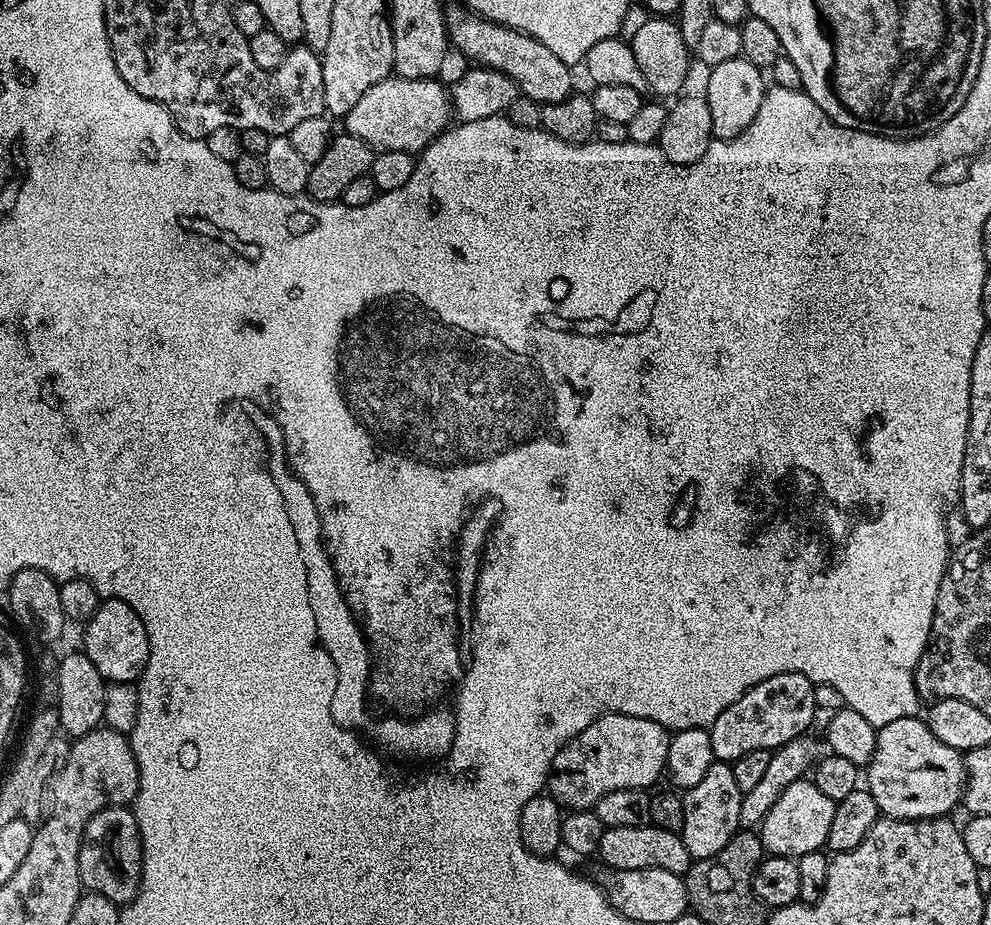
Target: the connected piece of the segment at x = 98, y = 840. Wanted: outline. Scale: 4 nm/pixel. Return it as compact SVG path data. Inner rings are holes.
M109 806L90 818L78 854L80 882L87 891L102 894L118 906L127 906L140 893L142 838L136 813L128 806Z

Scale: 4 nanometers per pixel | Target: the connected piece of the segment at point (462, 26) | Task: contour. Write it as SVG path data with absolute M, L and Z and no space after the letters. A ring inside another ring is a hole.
M449 7L446 12L448 25L448 39L451 47L456 48L464 56L469 56L477 65L493 68L510 78L520 88L520 95L529 96L531 100L543 106L562 102L573 95L572 72L573 69L558 54L554 54L542 42L538 42L530 34L495 24L492 20L469 14L463 7Z

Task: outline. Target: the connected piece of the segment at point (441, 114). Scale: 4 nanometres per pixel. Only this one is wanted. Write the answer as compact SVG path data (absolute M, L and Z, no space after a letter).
M395 74L370 86L362 98L342 117L343 131L354 138L362 138L374 150L402 150L419 154L449 127L453 119L452 97L439 79L408 80Z

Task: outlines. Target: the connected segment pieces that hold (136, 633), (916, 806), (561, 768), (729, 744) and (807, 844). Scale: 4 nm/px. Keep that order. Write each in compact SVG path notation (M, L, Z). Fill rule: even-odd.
M105 599L98 606L98 614L94 614L94 618L90 618L88 623L83 625L82 632L82 651L90 658L90 662L94 662L98 674L102 674L105 681L114 684L139 681L150 655L150 642L142 618L134 614L129 604L121 600Z
M909 714L882 726L876 733L876 745L866 765L866 787L881 813L890 820L934 820L947 817L964 798L964 757L946 742L934 738L930 726L919 715Z
M608 712L600 716L586 730L582 730L570 743L561 750L552 763L552 773L548 775L547 795L553 796L564 810L595 809L598 798L602 794L610 794L610 790L626 790L627 788L651 789L656 779L665 775L666 754L670 733L658 722L650 722L646 718L634 718L621 712Z
M797 672L774 674L748 689L738 702L726 706L708 729L710 746L714 746L717 761L731 762L742 758L742 754L750 754L750 750L775 750L792 740L801 739L812 719L818 716L815 689L816 685L806 678L806 674Z
M811 779L795 780L786 790L782 790L782 798L770 806L764 823L759 825L758 835L765 853L769 856L791 856L799 858L819 852L828 843L830 822L834 819L836 801L826 798L822 790L813 784Z

